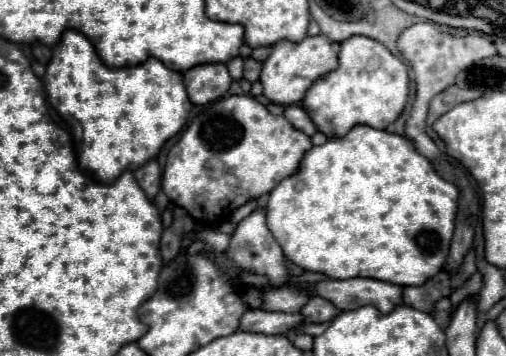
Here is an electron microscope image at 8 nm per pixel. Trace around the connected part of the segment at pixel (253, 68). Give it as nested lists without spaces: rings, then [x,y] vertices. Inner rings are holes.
[[[245,59],[245,69],[243,69],[243,77],[247,79],[247,81],[257,81],[259,79],[259,71],[261,71],[261,67],[263,67],[263,63],[261,61],[255,61],[255,59]]]

